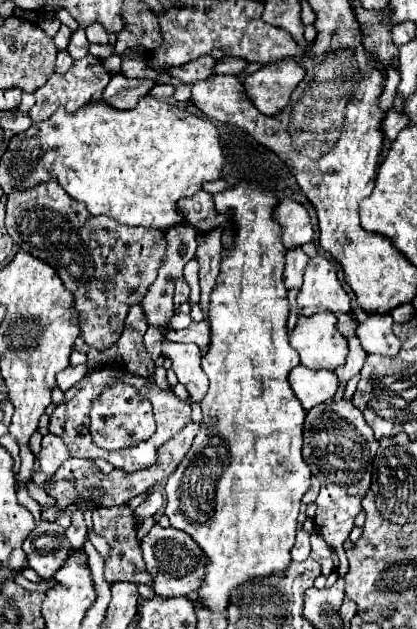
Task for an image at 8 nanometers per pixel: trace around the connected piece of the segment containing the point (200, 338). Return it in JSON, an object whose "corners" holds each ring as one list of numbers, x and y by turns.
{"corners":[[192,322,186,330,170,330,168,340,172,340,172,342,194,342,200,348,206,348,210,342,210,328,206,322]]}

